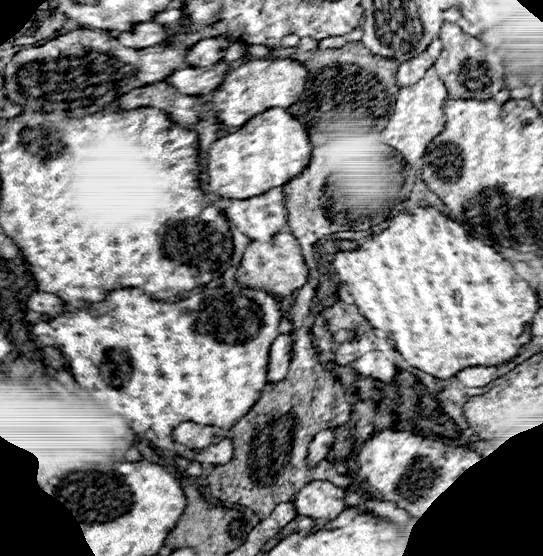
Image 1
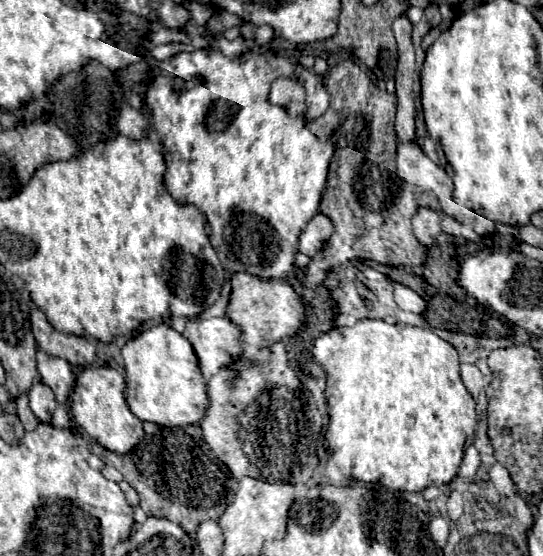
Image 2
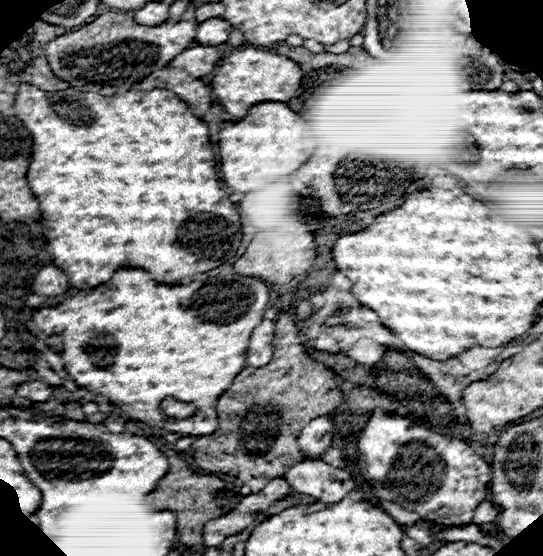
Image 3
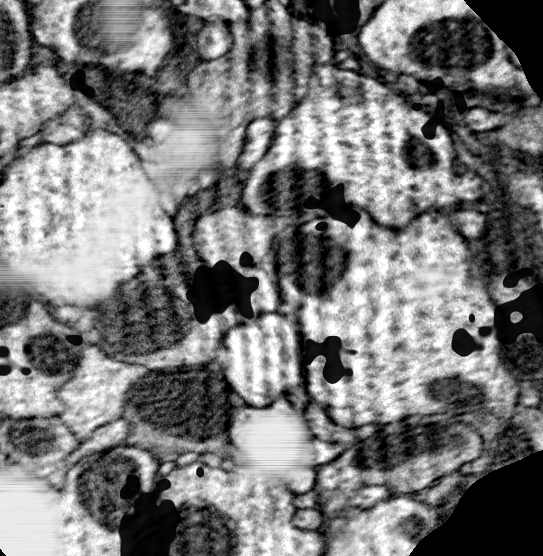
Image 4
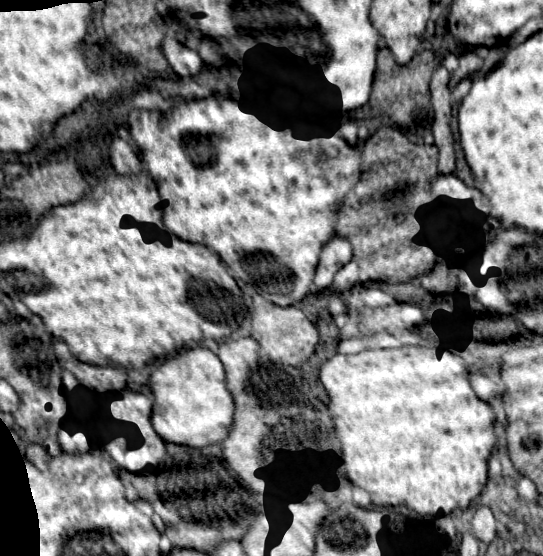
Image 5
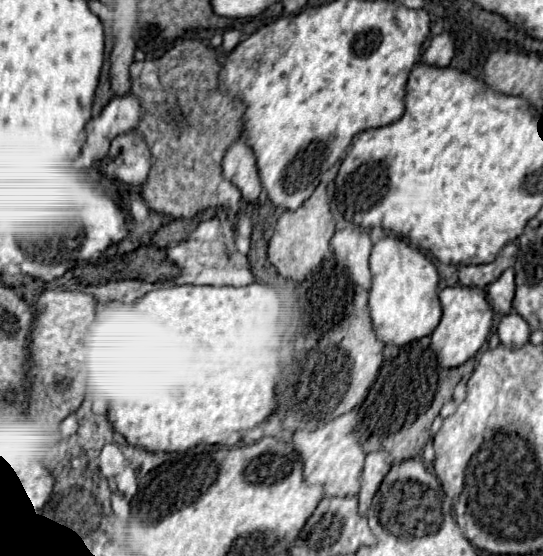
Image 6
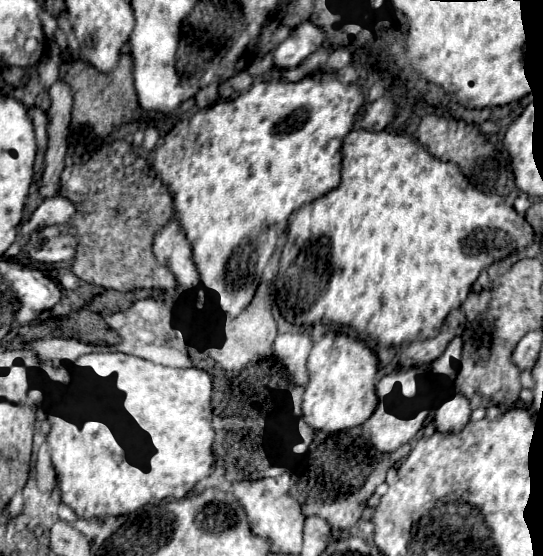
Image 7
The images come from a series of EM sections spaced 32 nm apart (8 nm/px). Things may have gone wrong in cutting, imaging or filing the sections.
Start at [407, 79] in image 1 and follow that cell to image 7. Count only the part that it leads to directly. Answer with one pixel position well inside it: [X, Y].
[318, 533]

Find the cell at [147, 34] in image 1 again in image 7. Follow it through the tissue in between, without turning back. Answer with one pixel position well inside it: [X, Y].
[526, 356]

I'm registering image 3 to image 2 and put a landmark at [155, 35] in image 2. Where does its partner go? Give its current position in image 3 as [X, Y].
[39, 368]

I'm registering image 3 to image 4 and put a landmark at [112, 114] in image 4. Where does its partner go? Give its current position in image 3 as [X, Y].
[419, 372]

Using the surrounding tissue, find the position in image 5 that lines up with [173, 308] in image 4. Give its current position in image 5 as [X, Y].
[289, 430]

